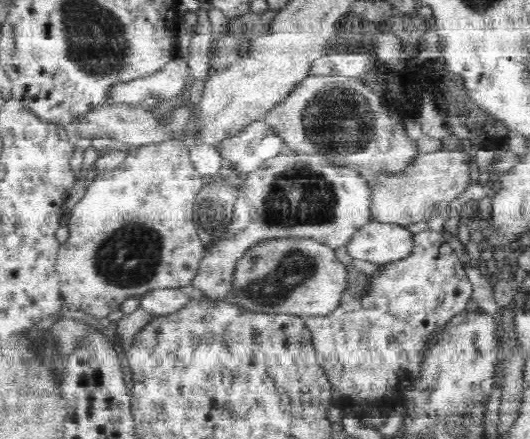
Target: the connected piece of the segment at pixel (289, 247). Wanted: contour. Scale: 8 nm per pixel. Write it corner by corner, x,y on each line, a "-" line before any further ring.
268,238
250,246
237,257
232,276
232,289
226,300
245,311
268,314
295,314
303,317
331,313
346,293
347,273
345,265
334,255
334,250
312,238

